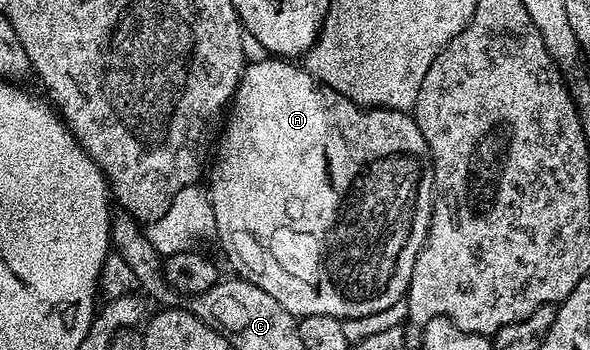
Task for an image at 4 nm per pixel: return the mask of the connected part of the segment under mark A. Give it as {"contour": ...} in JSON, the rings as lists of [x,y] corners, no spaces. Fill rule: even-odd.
{"contour":[[[267,58],[255,64],[247,63],[242,70],[238,89],[234,92],[216,144],[218,161],[209,165],[208,193],[215,212],[215,233],[217,239],[222,239],[224,247],[231,248],[238,255],[237,275],[276,298],[294,317],[328,314],[351,320],[371,316],[380,310],[395,307],[405,297],[412,278],[412,266],[416,266],[416,258],[426,243],[430,216],[434,213],[434,165],[430,147],[424,142],[424,134],[420,134],[418,123],[409,111],[354,104],[348,97],[319,84],[305,67],[298,65],[297,68],[294,64],[297,63],[286,58]]]}

